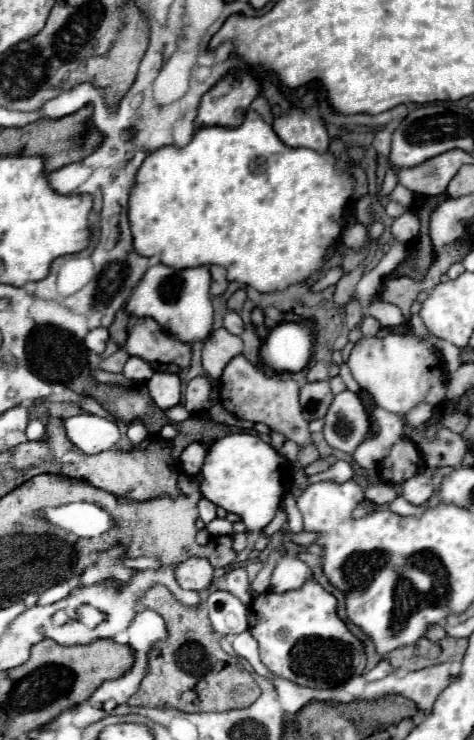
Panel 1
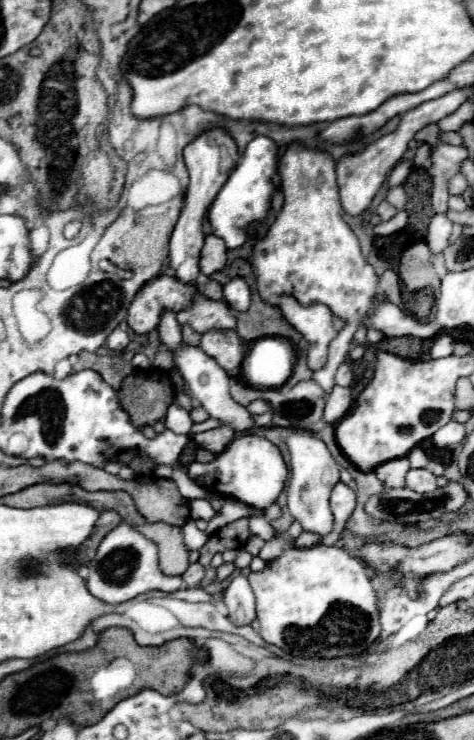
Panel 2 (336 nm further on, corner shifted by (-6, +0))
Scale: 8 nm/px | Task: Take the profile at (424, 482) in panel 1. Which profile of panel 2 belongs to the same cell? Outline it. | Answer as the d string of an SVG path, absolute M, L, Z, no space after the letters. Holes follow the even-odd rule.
M411 468L407 472L407 488L419 492L419 494L429 494L437 490L437 482L435 482L435 474L431 474L425 468Z

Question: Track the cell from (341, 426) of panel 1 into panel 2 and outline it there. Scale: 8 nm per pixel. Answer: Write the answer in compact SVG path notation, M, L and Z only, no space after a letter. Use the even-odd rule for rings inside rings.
M333 386L331 394L327 396L327 406L325 406L323 420L329 422L329 424L335 424L347 414L349 408L351 408L351 388Z

